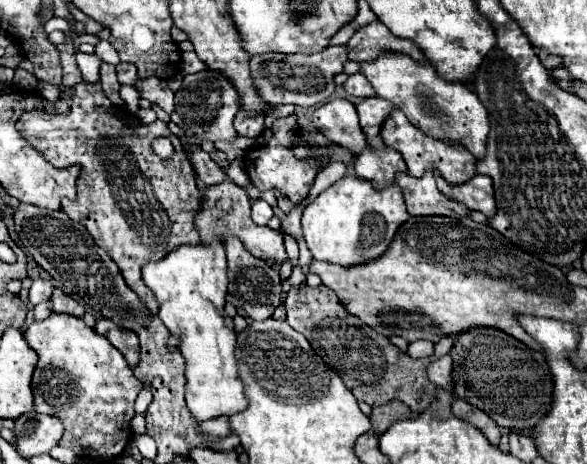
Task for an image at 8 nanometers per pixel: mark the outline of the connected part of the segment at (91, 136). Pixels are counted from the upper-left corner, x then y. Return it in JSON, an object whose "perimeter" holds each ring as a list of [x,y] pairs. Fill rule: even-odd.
{"perimeter":[[[88,81],[74,87],[68,113],[26,112],[18,121],[18,129],[56,167],[76,165],[80,169],[76,201],[64,199],[62,211],[82,223],[94,241],[106,249],[120,267],[124,281],[154,315],[158,303],[154,303],[154,295],[142,281],[142,263],[146,259],[162,259],[178,243],[200,241],[194,225],[194,211],[198,209],[196,175],[182,151],[180,139],[170,133],[164,121],[144,125],[138,115],[118,111],[104,95],[102,85]],[[158,135],[172,139],[174,155],[170,159],[162,159],[152,151],[150,141]]]}

